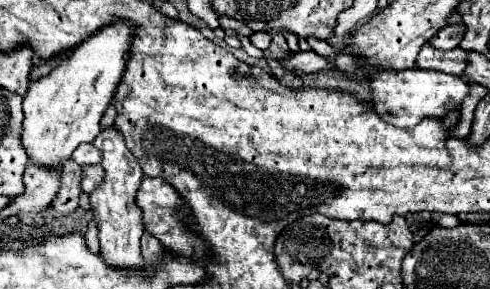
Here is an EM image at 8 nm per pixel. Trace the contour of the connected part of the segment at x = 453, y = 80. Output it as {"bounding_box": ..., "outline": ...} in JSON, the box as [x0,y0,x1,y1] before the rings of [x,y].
{"bounding_box":[371,70,469,128],"outline":[[[403,70],[403,72],[379,72],[371,80],[371,104],[373,110],[387,122],[399,128],[411,128],[423,118],[441,118],[445,112],[463,104],[469,94],[469,84],[457,76],[435,70]]]}

